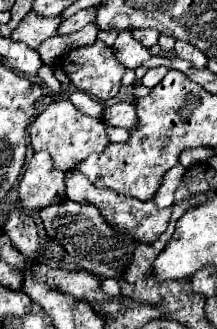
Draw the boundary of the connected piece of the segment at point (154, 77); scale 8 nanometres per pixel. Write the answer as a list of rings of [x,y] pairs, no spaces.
[[[160,66],[160,68],[150,68],[146,74],[144,74],[144,78],[142,78],[142,84],[144,86],[148,86],[148,88],[154,88],[164,76],[166,76],[166,68],[164,66]]]

